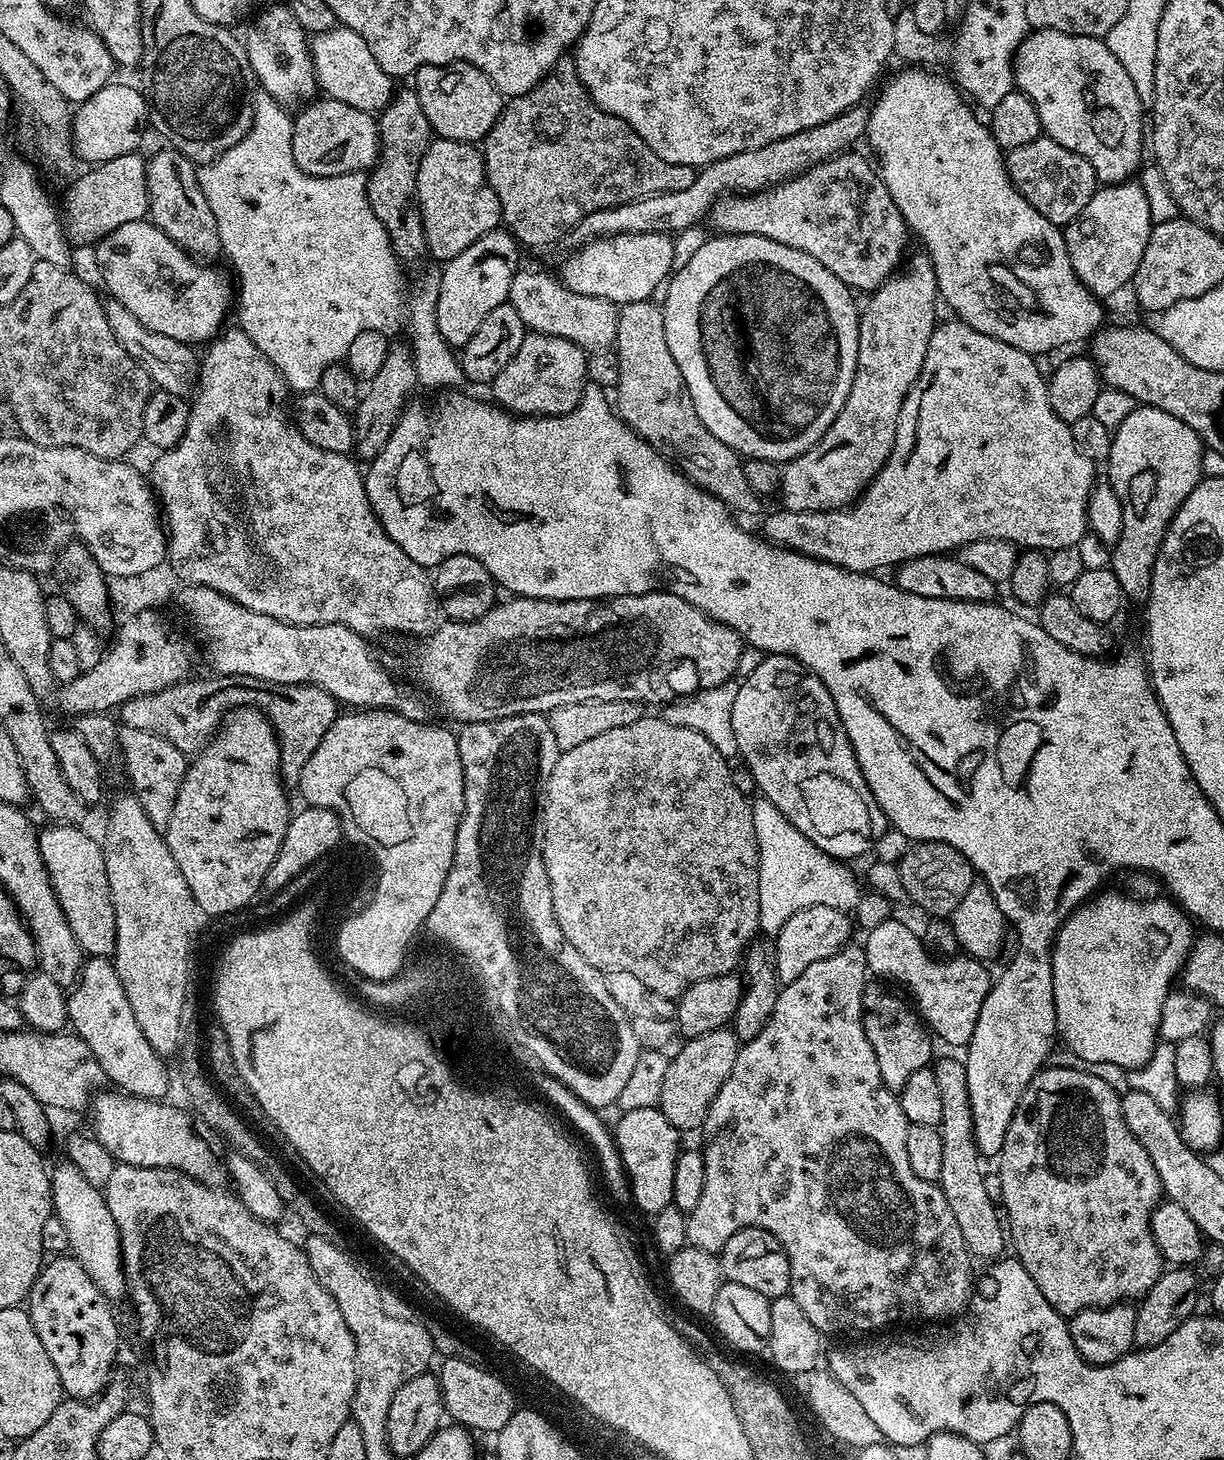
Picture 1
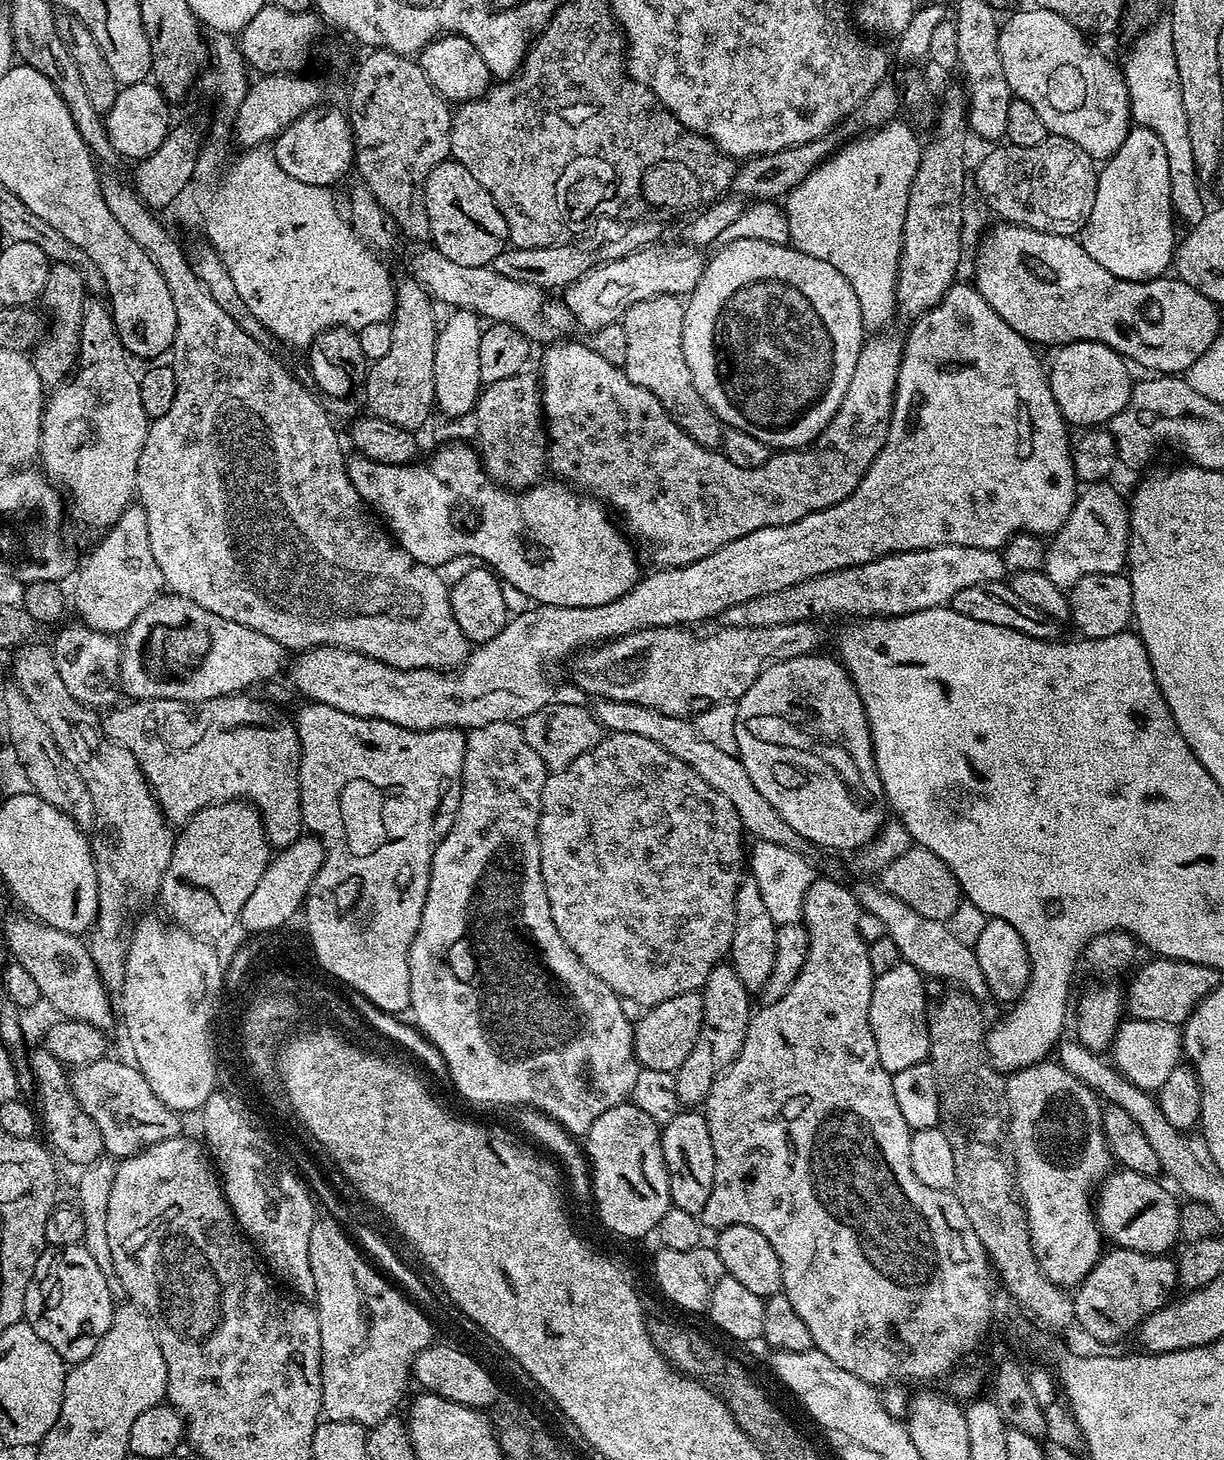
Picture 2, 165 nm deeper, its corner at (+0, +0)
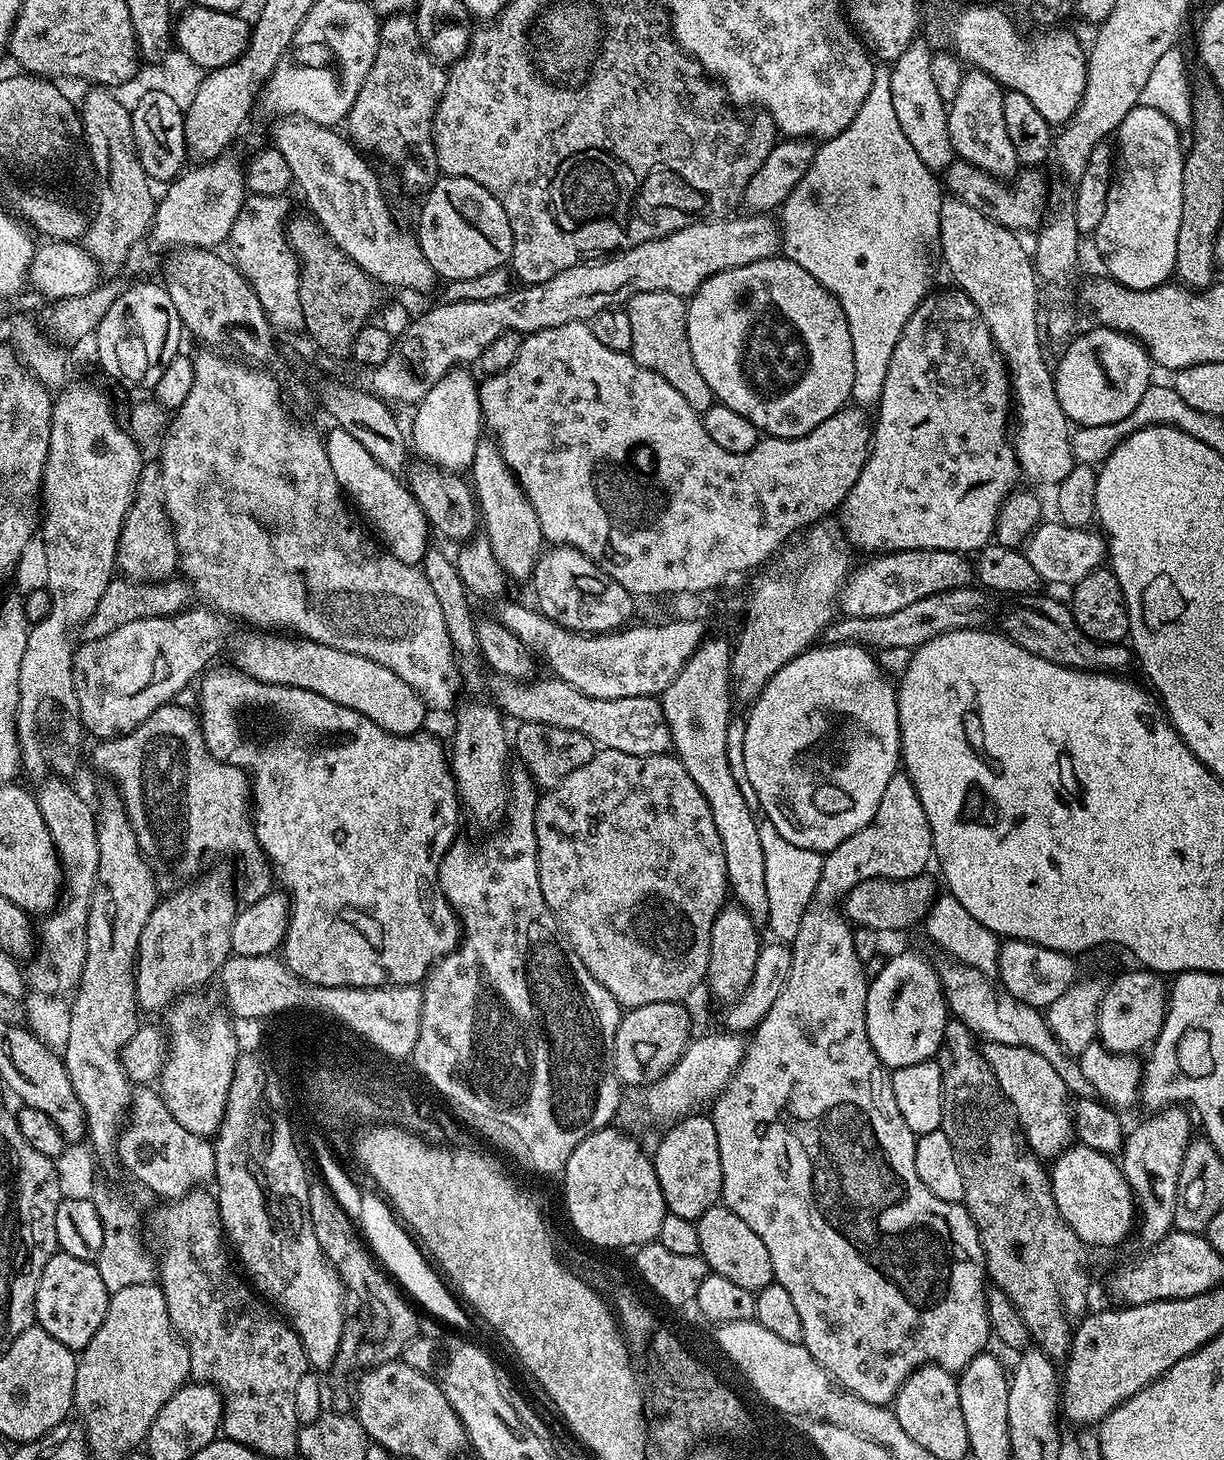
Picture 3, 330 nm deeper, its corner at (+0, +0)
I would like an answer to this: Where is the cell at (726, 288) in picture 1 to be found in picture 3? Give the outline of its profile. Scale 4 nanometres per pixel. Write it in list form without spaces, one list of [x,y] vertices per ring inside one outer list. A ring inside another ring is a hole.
[[[783,254],[770,256],[766,260],[750,262],[746,266],[731,268],[710,277],[687,301],[688,306],[688,337],[690,338],[690,354],[694,354],[694,362],[702,378],[710,386],[713,397],[719,403],[730,406],[730,410],[742,414],[742,418],[750,418],[754,426],[764,436],[777,436],[783,440],[793,440],[799,436],[810,434],[814,426],[822,426],[826,418],[830,418],[852,400],[852,387],[854,386],[854,346],[850,338],[850,326],[846,322],[846,314],[842,306],[829,292],[821,286],[818,278],[802,266],[788,259]]]

